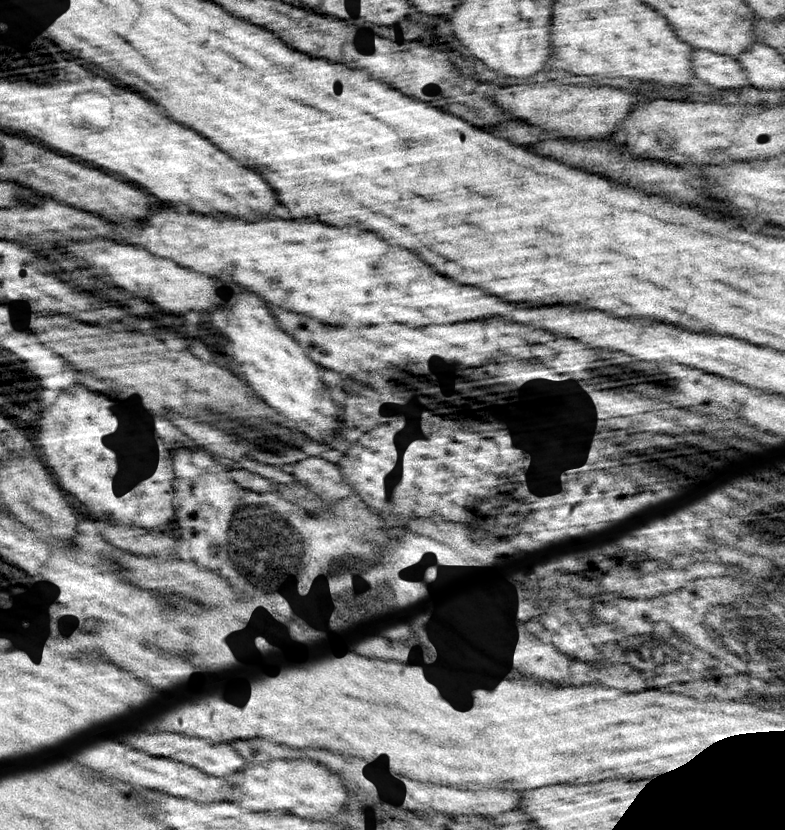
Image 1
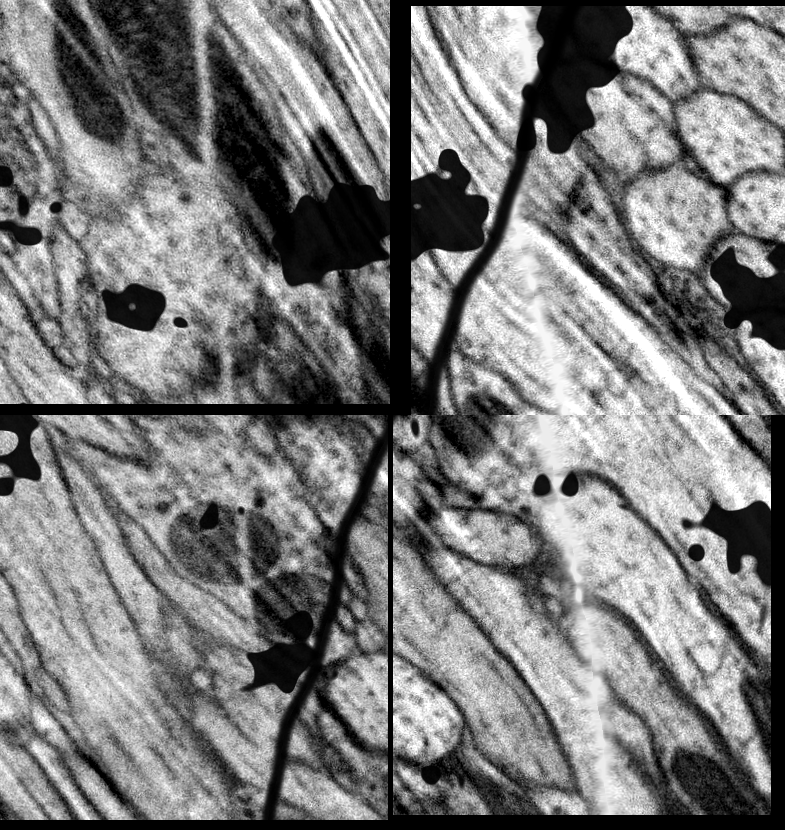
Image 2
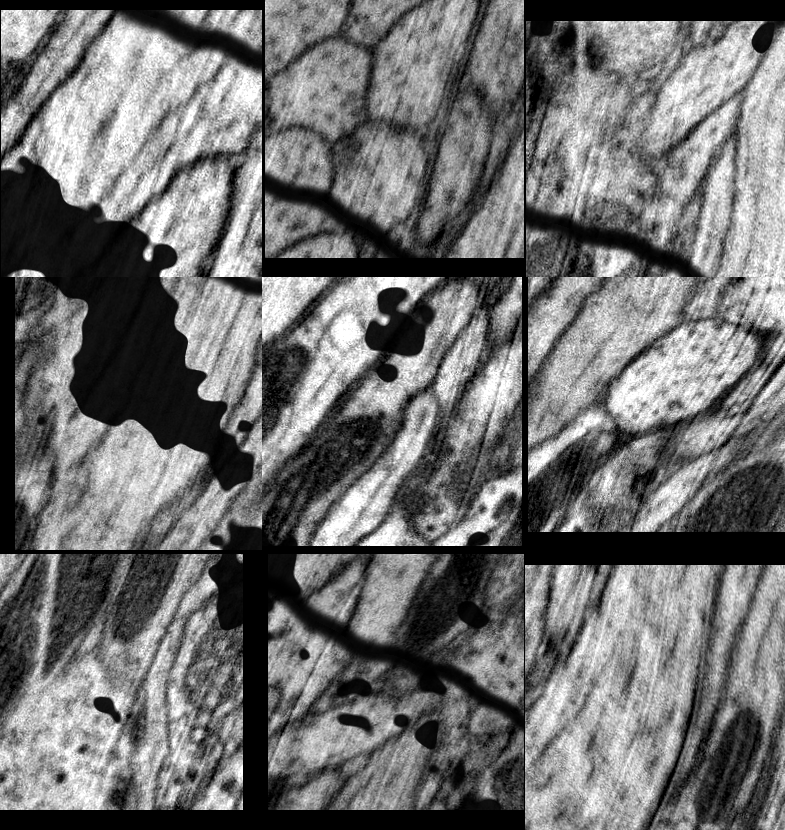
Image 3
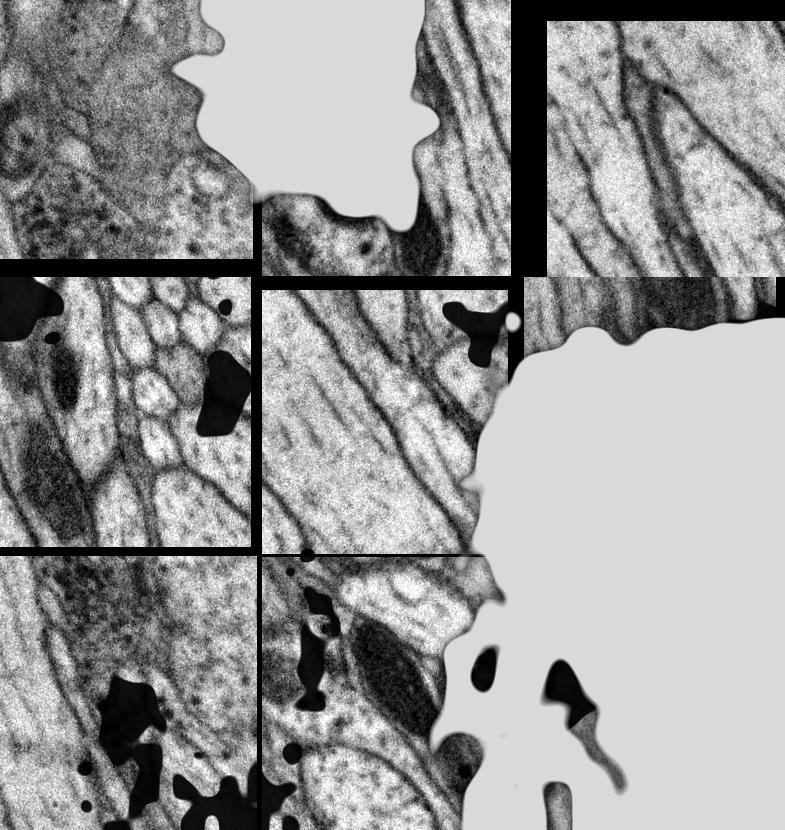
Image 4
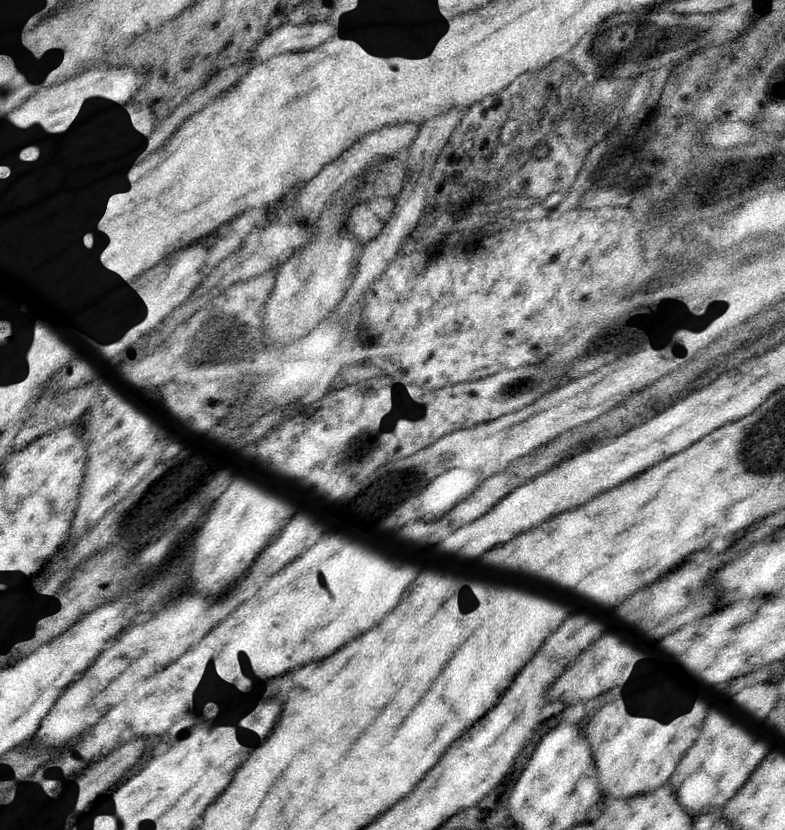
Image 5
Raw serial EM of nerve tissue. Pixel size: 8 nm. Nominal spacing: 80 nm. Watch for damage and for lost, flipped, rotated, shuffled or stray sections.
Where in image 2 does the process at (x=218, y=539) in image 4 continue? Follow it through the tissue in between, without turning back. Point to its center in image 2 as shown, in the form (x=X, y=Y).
(x=625, y=121)

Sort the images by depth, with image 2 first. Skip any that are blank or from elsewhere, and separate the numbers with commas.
2, 3, 1, 5, 4

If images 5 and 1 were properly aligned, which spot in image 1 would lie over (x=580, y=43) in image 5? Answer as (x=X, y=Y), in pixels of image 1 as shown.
(x=761, y=704)

